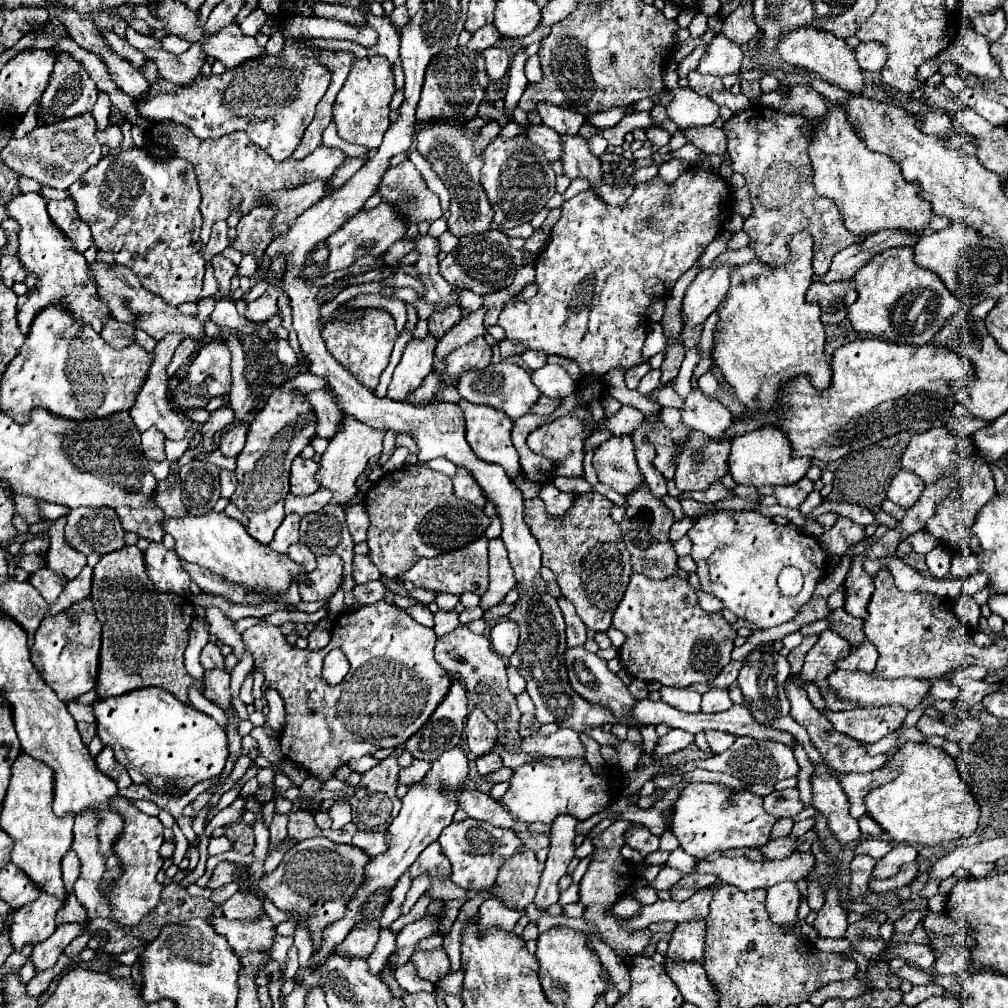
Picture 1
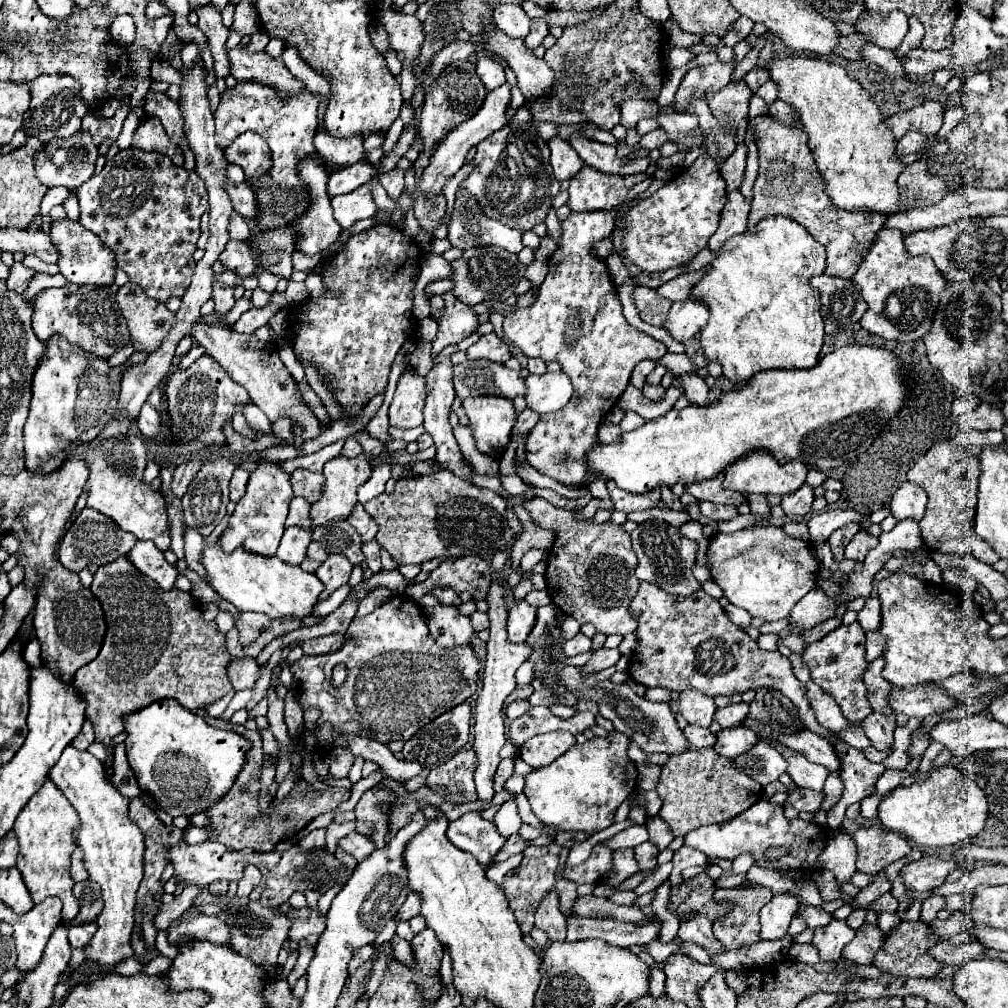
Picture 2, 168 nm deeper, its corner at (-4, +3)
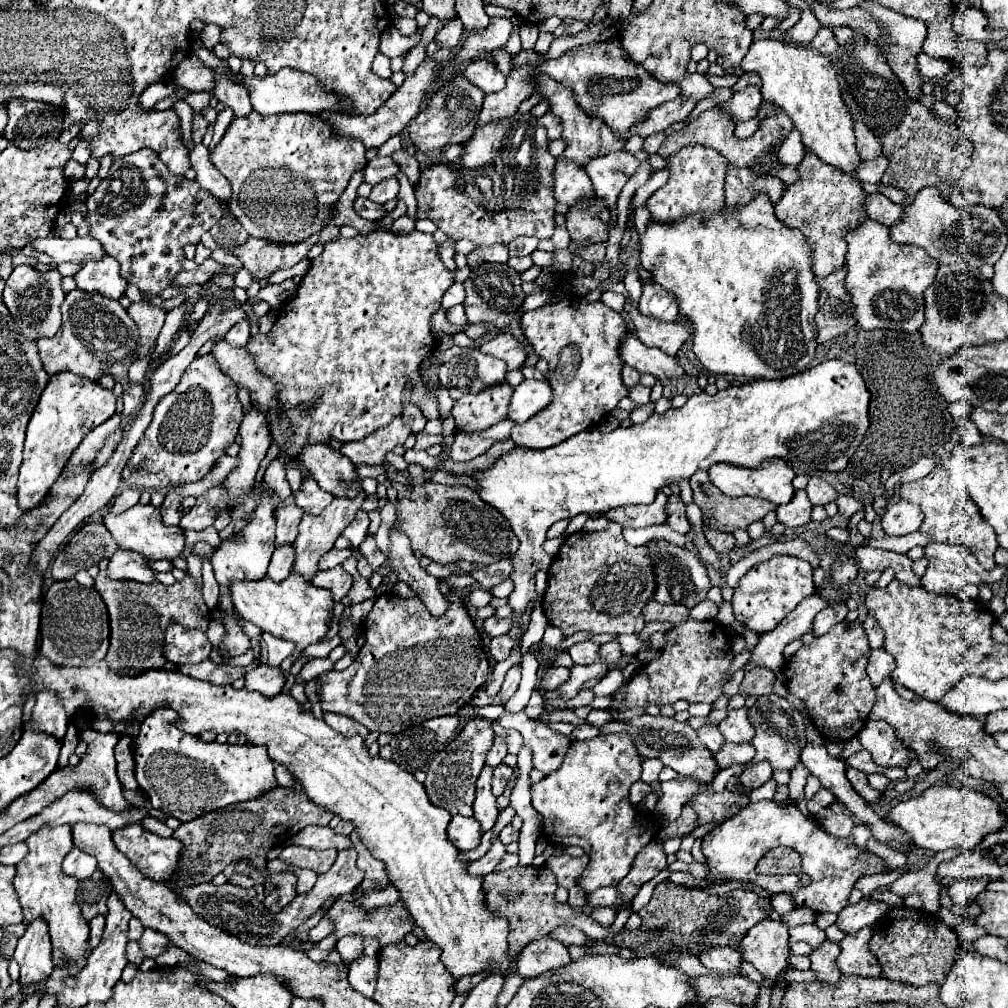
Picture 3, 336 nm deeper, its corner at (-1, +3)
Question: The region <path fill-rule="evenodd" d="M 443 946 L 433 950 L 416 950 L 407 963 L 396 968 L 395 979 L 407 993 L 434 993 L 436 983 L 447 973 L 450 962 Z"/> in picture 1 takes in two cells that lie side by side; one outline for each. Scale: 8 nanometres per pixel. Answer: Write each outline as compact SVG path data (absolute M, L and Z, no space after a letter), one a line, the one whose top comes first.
M443 946L433 950L416 950L413 953L411 963L417 970L421 979L436 984L440 979L449 974L450 962Z
M411 960L400 967L397 967L394 974L399 986L401 986L402 989L405 989L407 993L434 993L436 984L421 979L419 974L417 974L417 970L415 970L413 963L411 963Z

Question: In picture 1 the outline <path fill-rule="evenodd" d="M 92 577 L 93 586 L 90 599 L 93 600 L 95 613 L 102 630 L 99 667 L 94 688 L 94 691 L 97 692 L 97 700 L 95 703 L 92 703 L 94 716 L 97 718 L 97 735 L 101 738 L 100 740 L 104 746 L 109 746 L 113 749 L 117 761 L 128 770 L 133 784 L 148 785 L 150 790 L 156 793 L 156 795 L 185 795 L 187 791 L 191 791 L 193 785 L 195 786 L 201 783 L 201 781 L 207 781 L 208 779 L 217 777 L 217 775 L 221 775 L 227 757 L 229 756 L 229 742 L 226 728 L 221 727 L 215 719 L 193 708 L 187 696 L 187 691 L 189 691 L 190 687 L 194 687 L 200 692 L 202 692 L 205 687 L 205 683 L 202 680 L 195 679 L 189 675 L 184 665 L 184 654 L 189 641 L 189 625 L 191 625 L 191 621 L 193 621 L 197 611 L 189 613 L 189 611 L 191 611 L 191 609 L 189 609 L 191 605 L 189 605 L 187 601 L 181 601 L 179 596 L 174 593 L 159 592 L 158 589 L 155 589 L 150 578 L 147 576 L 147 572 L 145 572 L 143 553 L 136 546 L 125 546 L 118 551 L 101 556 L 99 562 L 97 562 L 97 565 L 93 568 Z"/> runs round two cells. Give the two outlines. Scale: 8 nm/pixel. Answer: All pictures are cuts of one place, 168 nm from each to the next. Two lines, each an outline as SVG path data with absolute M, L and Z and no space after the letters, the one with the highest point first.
M125 546L118 551L107 553L99 559L92 575L90 599L93 600L95 613L101 625L101 650L99 651L99 667L94 691L98 700L123 696L146 687L160 687L173 694L183 704L190 705L187 696L190 687L202 692L205 683L195 679L187 672L184 665L184 654L189 641L189 625L196 612L189 613L191 605L181 601L174 593L159 592L152 585L145 572L142 551L136 546Z
M146 687L123 696L109 697L108 700L97 699L92 705L97 718L97 735L104 746L113 749L117 761L128 770L133 784L148 785L156 795L185 795L193 785L213 779L223 772L229 756L226 728L191 704L183 704L165 689Z

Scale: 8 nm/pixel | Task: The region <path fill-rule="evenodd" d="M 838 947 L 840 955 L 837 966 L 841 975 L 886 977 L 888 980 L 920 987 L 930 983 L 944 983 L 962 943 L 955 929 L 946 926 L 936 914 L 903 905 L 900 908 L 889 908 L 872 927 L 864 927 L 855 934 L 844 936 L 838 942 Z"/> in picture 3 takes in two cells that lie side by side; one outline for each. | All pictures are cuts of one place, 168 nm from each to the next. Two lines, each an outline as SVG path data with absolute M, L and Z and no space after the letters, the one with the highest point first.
M906 905L889 908L871 928L873 936L869 947L878 959L883 977L910 986L943 984L949 968L954 964L954 959L962 947L954 928L946 926L936 914L930 914L922 908L908 908Z
M864 927L855 934L844 936L838 942L840 955L837 958L837 966L841 975L863 976L863 978L883 977L878 959L869 947L872 936L872 928Z

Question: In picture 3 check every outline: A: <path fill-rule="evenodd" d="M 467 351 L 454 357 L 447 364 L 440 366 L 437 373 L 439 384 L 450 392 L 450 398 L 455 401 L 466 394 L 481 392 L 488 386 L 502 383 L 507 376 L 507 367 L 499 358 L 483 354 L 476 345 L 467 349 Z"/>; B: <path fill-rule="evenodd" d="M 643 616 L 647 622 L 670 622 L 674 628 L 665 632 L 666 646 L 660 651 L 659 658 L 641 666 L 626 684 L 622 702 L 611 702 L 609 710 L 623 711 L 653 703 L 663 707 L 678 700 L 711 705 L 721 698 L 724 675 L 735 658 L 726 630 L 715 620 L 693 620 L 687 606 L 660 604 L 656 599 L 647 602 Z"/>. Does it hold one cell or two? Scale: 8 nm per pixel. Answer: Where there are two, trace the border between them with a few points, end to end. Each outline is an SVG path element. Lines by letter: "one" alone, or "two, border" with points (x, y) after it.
A: one
B: one

